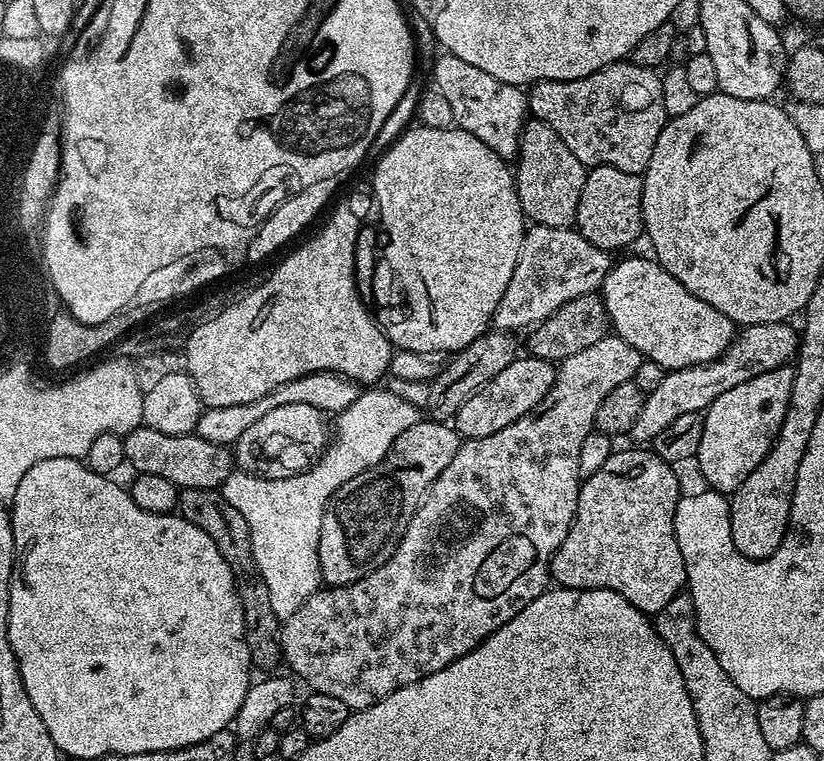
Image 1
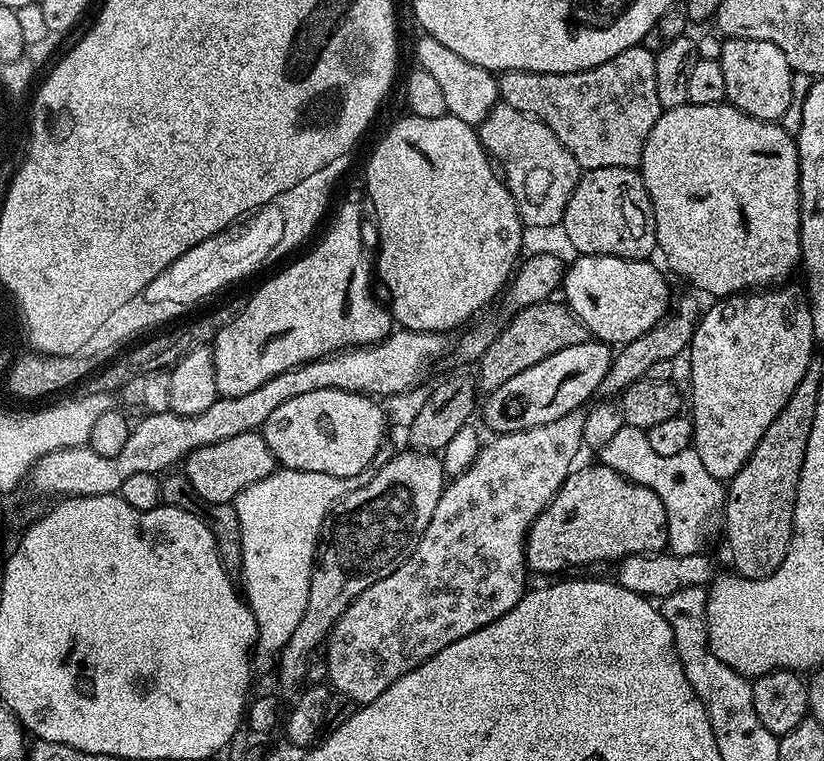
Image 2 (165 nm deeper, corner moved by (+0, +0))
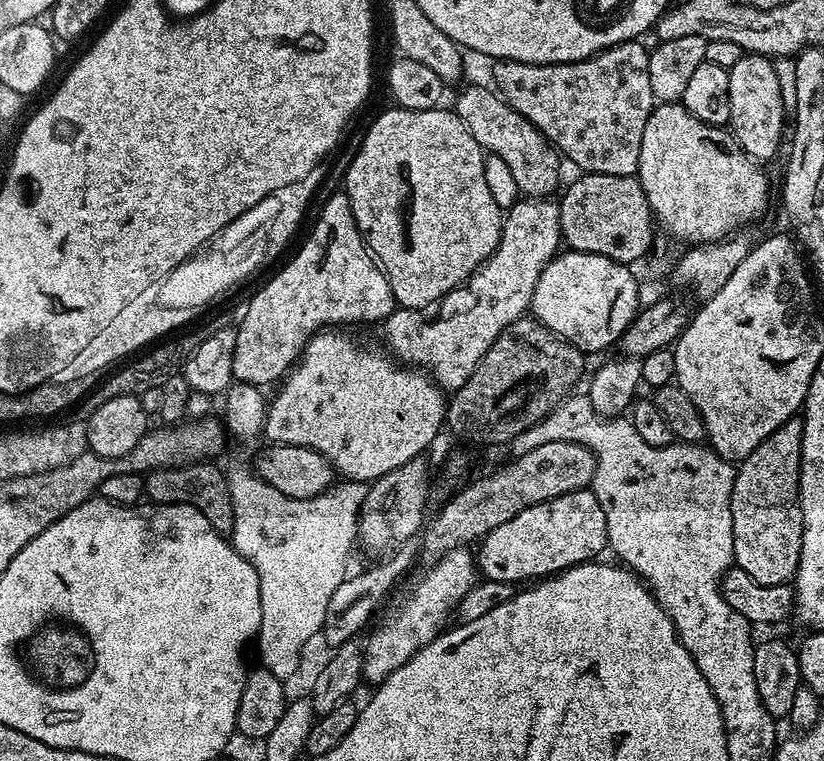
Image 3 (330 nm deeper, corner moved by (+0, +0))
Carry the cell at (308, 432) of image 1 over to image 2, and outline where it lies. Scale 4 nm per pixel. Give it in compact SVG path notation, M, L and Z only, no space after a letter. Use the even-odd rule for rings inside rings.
M337 388L310 390L310 394L282 402L266 418L262 435L280 468L321 472L338 478L364 476L373 467L372 459L379 454L384 440L384 412L376 404L379 403L363 392Z

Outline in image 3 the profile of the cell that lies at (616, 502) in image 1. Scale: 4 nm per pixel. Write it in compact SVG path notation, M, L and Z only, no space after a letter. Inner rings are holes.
M587 487L576 489L572 493L562 494L561 497L550 498L541 504L532 505L522 509L514 518L494 526L485 533L475 549L476 566L479 575L486 580L494 582L510 582L519 585L524 582L536 582L541 578L555 576L557 572L564 572L575 564L587 564L595 561L600 551L608 548L608 535L606 534L606 514L602 514L602 506L598 498Z

